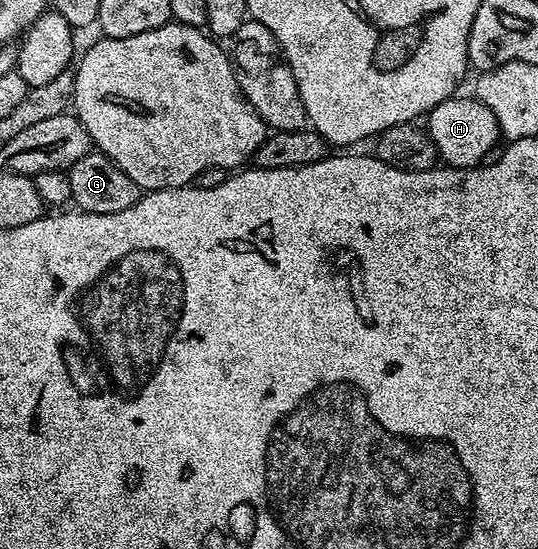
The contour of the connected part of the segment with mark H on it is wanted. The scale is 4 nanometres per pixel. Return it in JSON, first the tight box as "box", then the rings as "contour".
{"box":[425,96,501,169],"contour":[[[474,96],[446,97],[437,107],[433,107],[425,117],[427,134],[433,139],[440,158],[452,169],[474,169],[492,156],[491,148],[501,141],[499,124],[493,119],[493,111],[485,107]]]}

